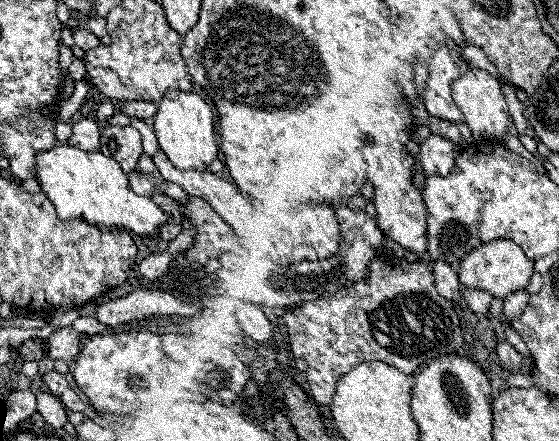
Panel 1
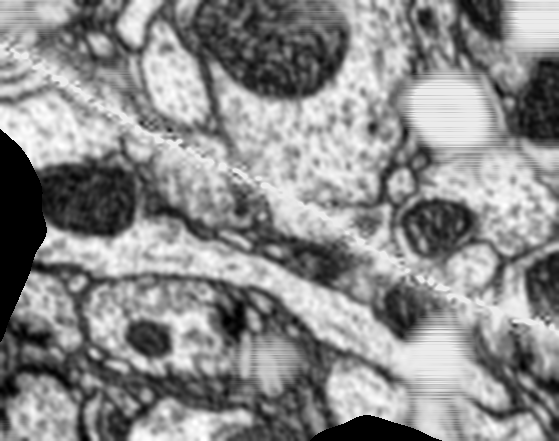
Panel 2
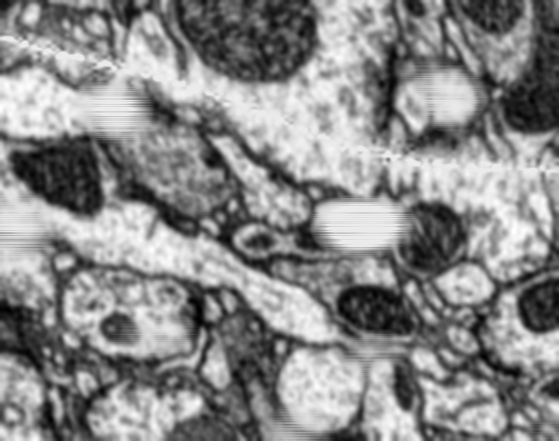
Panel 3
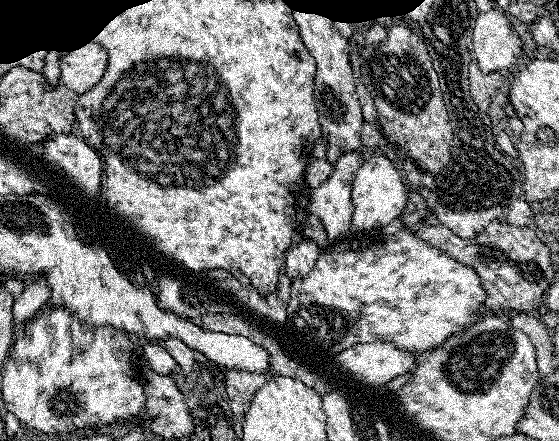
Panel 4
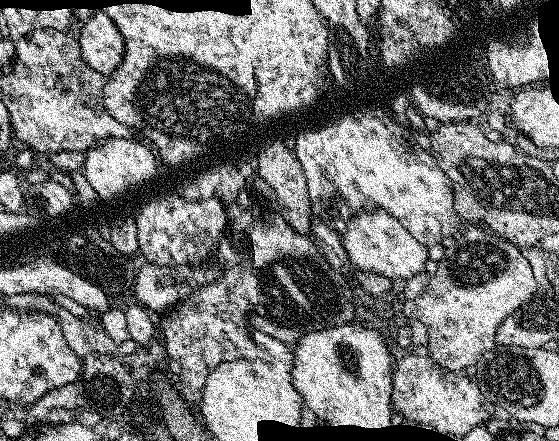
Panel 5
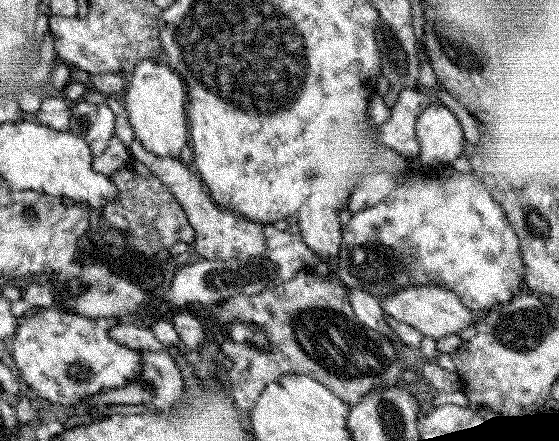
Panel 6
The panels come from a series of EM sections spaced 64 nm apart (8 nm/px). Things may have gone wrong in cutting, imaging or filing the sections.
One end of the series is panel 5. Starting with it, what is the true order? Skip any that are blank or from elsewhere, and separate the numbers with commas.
5, 1, 6, 4, 3, 2

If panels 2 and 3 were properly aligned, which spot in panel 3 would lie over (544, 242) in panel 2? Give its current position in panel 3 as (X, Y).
(540, 271)

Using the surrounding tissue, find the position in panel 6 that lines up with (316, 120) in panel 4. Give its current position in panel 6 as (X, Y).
(381, 63)

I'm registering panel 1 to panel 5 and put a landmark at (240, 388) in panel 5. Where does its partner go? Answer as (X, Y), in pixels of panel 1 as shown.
(365, 389)

